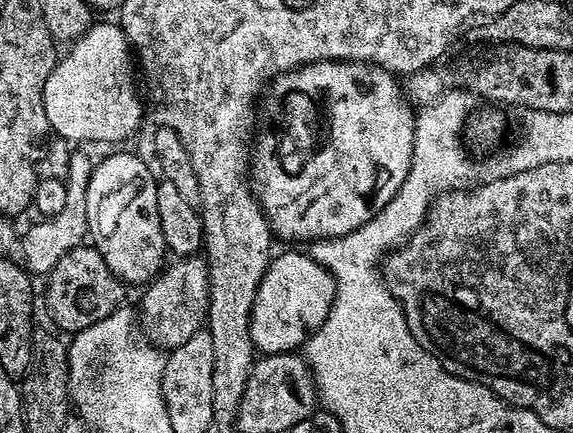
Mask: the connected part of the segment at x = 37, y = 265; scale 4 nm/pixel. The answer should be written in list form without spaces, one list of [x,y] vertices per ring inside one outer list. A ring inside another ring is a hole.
[[[73,149],[69,152],[69,174],[64,176],[65,183],[65,204],[54,213],[50,219],[41,219],[38,223],[33,223],[25,231],[25,236],[20,236],[19,251],[20,258],[24,266],[28,268],[34,276],[48,276],[49,271],[71,249],[82,246],[86,242],[89,234],[87,225],[87,181],[91,179],[91,173],[101,162],[102,152],[97,149]],[[85,150],[85,151],[81,151]],[[37,274],[37,275],[36,275]]]

